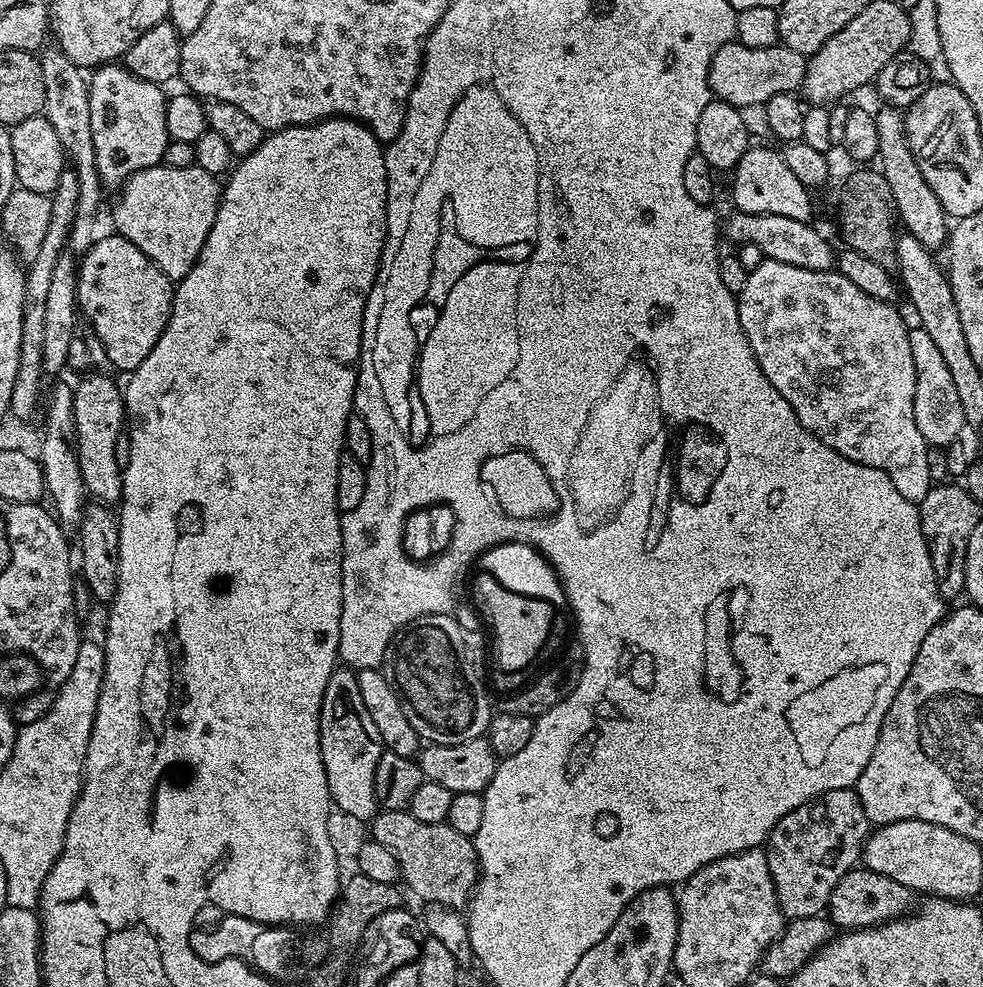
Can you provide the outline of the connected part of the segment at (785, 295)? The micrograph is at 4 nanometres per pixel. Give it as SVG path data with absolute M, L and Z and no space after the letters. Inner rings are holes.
M764 260L758 270L749 272L746 278L746 287L736 296L738 306L738 318L742 322L742 330L754 350L754 358L758 358L758 366L762 366L762 374L770 378L770 386L790 402L794 414L798 414L798 422L806 430L810 430L822 442L826 442L842 458L850 458L850 462L858 462L862 466L870 466L874 470L882 470L894 487L902 493L902 498L913 502L919 502L926 498L926 494L934 486L930 478L930 462L928 461L928 450L930 446L947 449L960 436L960 431L965 431L964 415L962 414L962 402L958 398L958 390L954 386L950 370L942 354L938 351L938 345L926 334L922 327L913 327L912 340L908 337L908 328L900 317L895 303L887 304L878 298L870 298L863 290L858 290L850 278L835 270L819 272L818 270L802 270L798 266L786 266L786 262L774 262Z

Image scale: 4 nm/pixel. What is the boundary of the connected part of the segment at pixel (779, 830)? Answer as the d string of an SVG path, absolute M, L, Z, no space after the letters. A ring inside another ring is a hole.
M850 788L830 790L815 796L810 802L790 810L786 818L778 821L767 838L766 851L776 897L785 917L797 920L821 915L827 909L834 886L842 882L842 878L851 868L861 863L864 842L869 835L870 825L866 818L866 810L862 810L858 794Z

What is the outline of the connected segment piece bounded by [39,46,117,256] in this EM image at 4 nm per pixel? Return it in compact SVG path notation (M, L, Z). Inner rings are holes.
M58 46L45 47L39 57L43 82L46 84L44 115L54 127L54 132L58 135L58 140L64 148L72 171L78 178L77 209L74 226L71 227L71 234L68 236L68 249L74 255L81 256L87 253L90 247L102 242L103 238L110 238L117 233L111 211L105 209L103 211L100 208L104 185L98 174L97 158L94 153L88 80L83 69L70 61L70 58L65 56Z

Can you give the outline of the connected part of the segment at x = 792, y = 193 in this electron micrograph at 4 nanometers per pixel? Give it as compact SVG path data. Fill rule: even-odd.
M749 147L746 154L742 154L736 167L731 169L732 176L732 200L735 211L746 214L782 214L782 218L798 218L798 222L809 222L812 217L812 196L813 193L802 182L798 182L798 177L792 173L790 166L786 166L783 155L772 148Z

